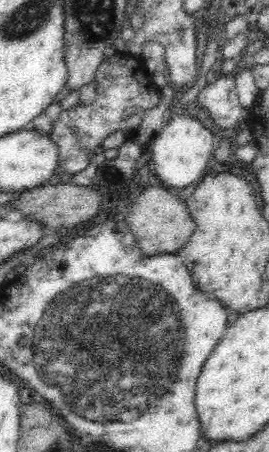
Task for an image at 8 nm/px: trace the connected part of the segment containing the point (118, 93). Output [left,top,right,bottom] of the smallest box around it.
[50,52,160,175]

